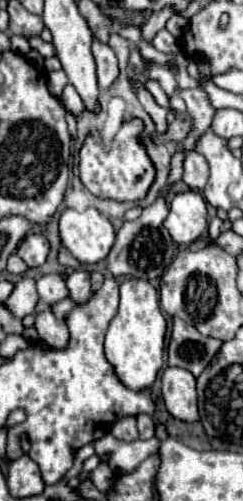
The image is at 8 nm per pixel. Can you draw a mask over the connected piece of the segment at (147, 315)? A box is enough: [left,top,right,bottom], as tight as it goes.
[104,279,166,391]

